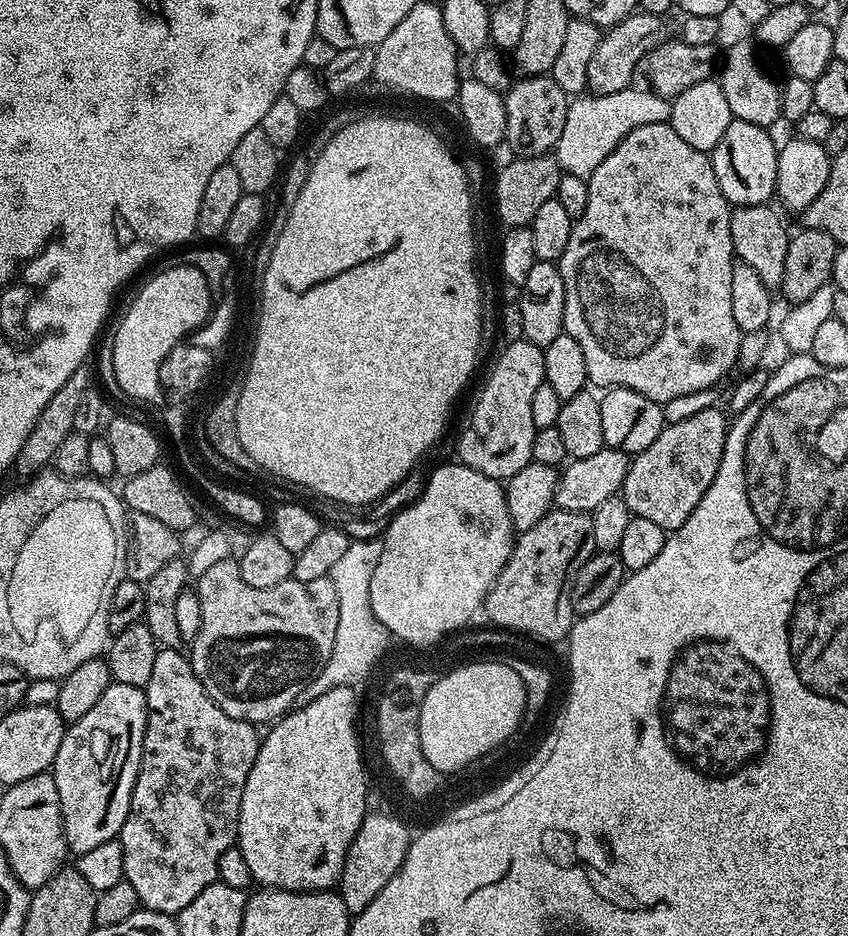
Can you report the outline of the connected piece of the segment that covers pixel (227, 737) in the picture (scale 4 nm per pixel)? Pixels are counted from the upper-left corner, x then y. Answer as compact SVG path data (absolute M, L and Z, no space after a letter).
M160 648L154 658L154 670L150 673L150 682L144 688L148 713L146 714L146 734L142 742L140 769L138 770L138 778L134 782L130 810L126 814L126 822L118 837L122 846L124 879L130 882L130 886L134 886L134 891L137 892L141 905L147 911L165 912L170 917L175 917L183 908L190 906L190 902L194 902L194 898L198 898L198 894L202 894L202 890L206 886L217 883L218 858L222 858L222 853L233 847L238 840L242 790L246 790L246 778L250 778L250 770L258 758L262 739L261 733L256 733L259 732L257 725L238 718L230 718L230 714L226 714L215 704L210 698L206 686L202 686L198 674L194 674L191 659L185 653L183 656L182 653L180 648Z

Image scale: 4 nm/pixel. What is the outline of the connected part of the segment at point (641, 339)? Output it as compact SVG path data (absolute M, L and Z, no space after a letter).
M671 123L647 124L638 126L598 162L591 176L587 177L590 199L586 201L586 214L575 217L570 242L566 242L566 250L558 261L562 274L562 286L566 290L564 303L564 332L578 346L582 346L582 354L586 357L586 374L589 385L600 390L610 388L629 388L638 390L638 394L646 394L654 403L663 406L671 399L695 391L715 389L716 383L739 361L741 332L738 322L734 322L732 303L730 302L730 278L734 253L730 238L730 218L732 208L722 194L722 186L718 186L718 178L714 178L714 166L711 155L694 150L687 142L674 134Z

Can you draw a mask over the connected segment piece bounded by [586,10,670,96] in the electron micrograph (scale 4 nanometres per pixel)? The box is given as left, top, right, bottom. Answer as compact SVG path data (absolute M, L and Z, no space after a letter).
M637 10L625 20L619 20L617 24L611 25L601 35L598 50L594 50L594 58L590 58L590 66L586 66L587 91L601 96L618 94L618 90L629 87L633 83L632 75L635 74L636 67L639 64L641 67L642 62L647 61L652 51L669 39L668 22L663 16Z

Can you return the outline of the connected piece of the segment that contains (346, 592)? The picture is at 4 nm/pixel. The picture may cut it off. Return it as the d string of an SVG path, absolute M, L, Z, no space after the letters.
M383 539L356 540L346 546L342 558L334 565L331 580L334 591L338 593L338 634L334 634L334 650L322 666L322 670L302 690L300 704L314 702L314 698L322 698L326 690L334 690L338 686L352 686L352 662L366 662L368 646L378 646L378 630L383 630L382 622L372 616L370 606L370 578L374 578L374 566L378 566L378 558L382 558Z

